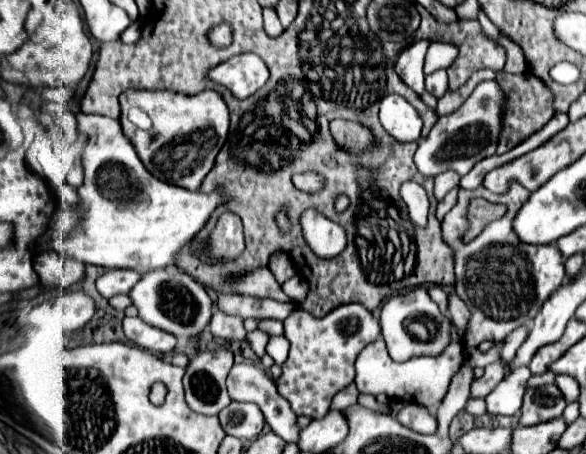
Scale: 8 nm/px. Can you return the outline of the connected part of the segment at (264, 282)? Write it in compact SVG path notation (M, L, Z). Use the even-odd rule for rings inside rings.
M270 268L256 270L254 274L250 274L250 278L238 278L238 282L232 282L232 286L240 294L264 296L264 298L272 298L272 300L278 300L278 302L288 302L290 300L284 294L282 286L276 282Z

